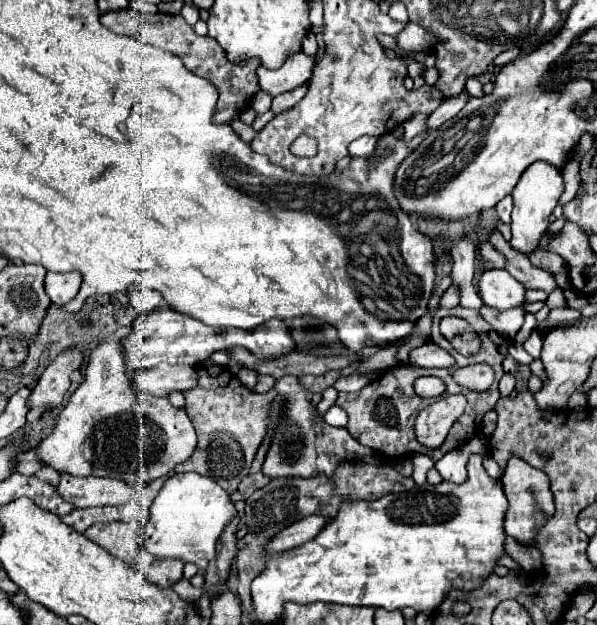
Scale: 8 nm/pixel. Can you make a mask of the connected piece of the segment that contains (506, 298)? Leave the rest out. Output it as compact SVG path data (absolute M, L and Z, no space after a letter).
M488 269L478 279L478 295L484 305L492 305L498 311L520 305L524 311L537 313L544 307L544 302L526 303L524 285L518 283L506 269Z

